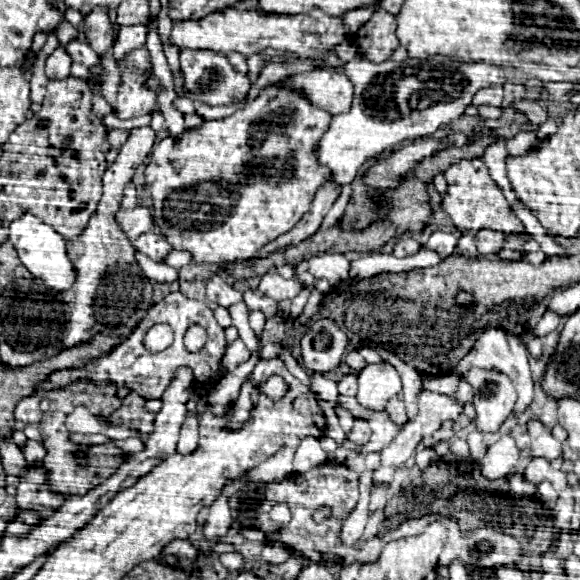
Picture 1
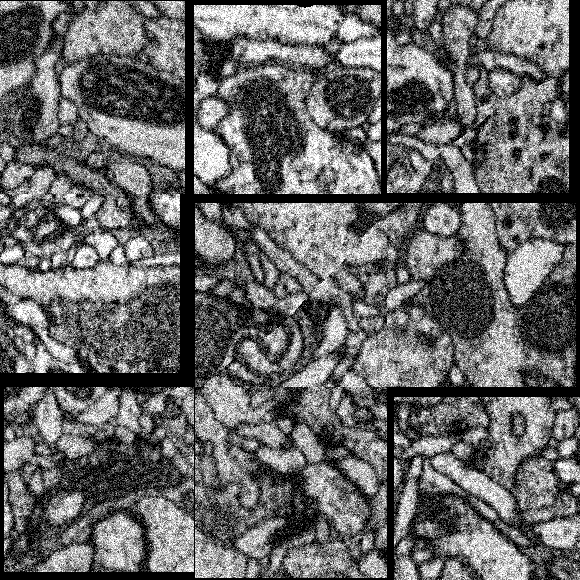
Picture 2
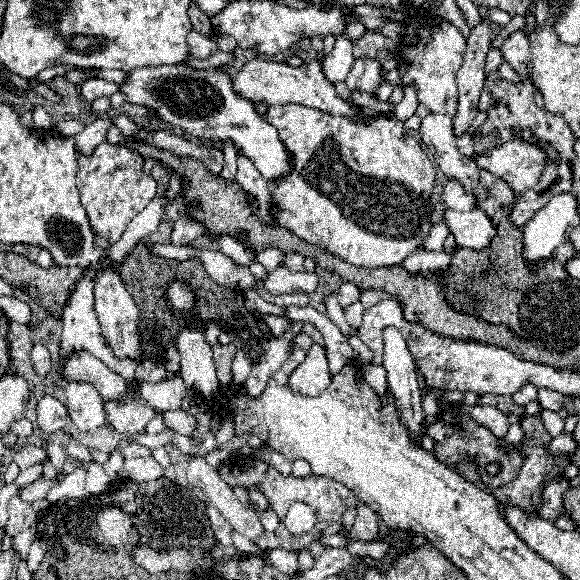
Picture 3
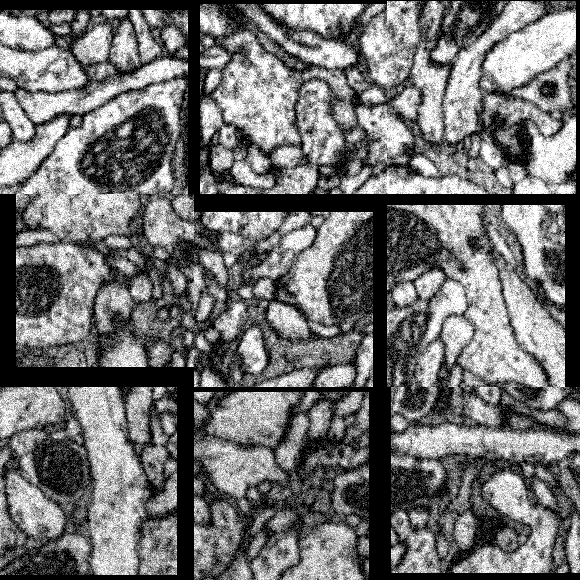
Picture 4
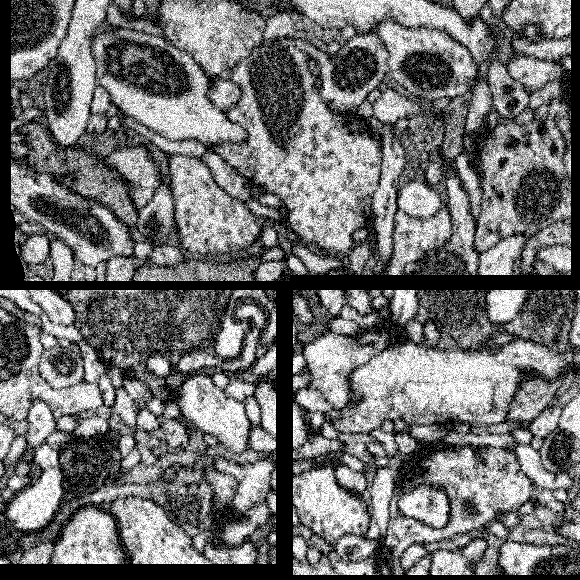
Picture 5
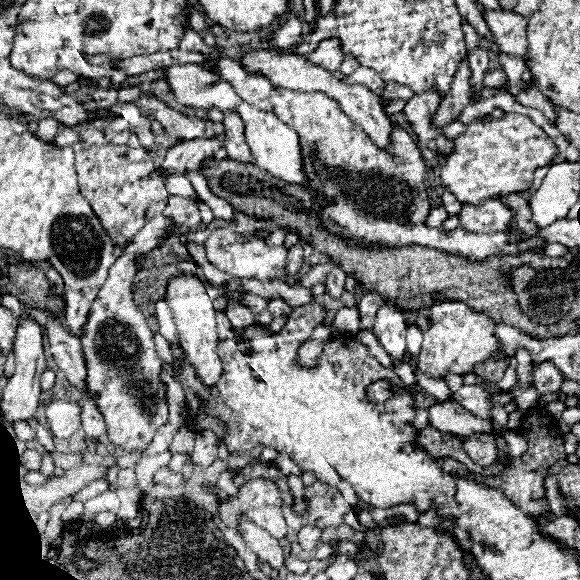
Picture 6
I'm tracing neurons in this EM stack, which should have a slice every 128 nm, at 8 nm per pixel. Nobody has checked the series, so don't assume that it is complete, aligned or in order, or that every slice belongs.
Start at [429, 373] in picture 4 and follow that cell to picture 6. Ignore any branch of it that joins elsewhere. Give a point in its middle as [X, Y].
[121, 182]

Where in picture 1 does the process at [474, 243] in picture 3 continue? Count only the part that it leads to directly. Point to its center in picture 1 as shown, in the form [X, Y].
[137, 222]

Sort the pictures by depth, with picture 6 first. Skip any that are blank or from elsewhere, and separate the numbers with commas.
6, 3, 1, 2, 5, 4

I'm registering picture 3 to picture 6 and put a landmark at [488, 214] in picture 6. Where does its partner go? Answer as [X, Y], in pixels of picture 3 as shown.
[496, 227]

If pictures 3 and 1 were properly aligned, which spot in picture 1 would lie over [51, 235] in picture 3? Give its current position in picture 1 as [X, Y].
[528, 235]

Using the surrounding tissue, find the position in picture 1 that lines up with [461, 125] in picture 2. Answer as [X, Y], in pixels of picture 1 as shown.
[95, 117]

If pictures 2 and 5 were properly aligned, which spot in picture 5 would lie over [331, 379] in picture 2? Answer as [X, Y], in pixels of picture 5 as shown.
[321, 372]

